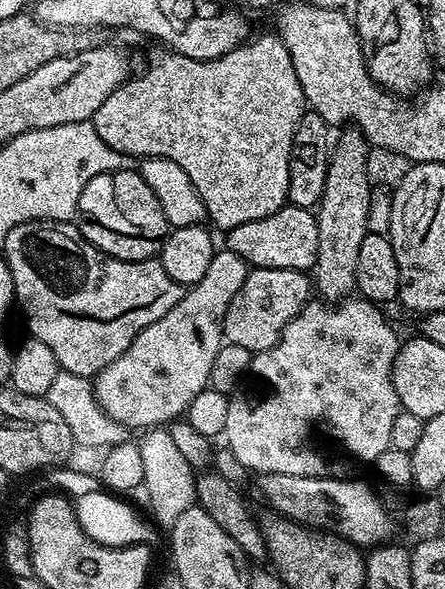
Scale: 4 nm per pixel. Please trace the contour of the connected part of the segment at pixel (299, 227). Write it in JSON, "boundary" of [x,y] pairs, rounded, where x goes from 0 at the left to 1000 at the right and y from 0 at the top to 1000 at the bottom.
{"boundary":[[[652,345],[596,372],[569,372],[569,379],[542,379],[542,385],[508,390],[508,421],[542,433],[557,452],[575,457],[676,457],[699,460],[712,440],[712,379],[708,362]]]}

